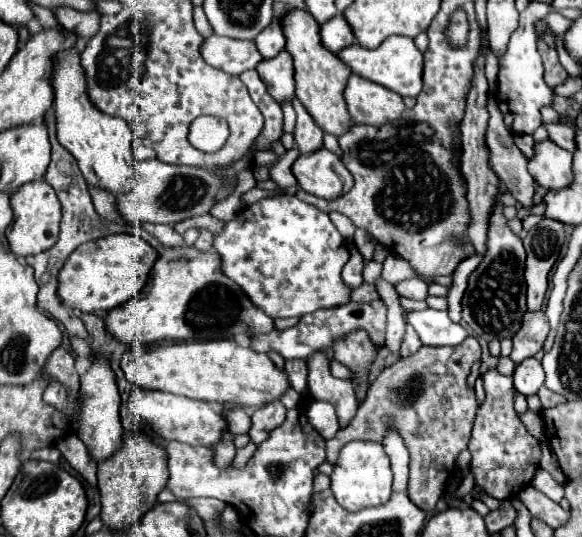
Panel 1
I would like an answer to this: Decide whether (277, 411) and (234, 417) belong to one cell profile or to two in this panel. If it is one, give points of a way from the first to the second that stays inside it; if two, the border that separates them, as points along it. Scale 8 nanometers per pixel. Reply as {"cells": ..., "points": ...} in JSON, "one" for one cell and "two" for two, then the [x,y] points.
{"cells":"two","points":[[248,434],[252,424],[250,417],[251,412]]}

